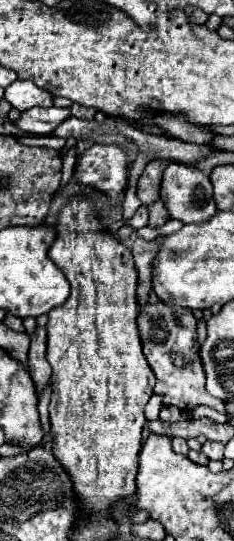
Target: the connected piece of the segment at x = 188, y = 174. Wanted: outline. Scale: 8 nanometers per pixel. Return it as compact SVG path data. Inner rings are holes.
M171 162L163 170L163 180L161 180L161 200L165 208L169 210L171 218L181 220L183 224L193 224L193 222L203 222L209 220L215 212L215 200L213 200L213 186L209 176L205 176L199 168L181 164L181 162Z

